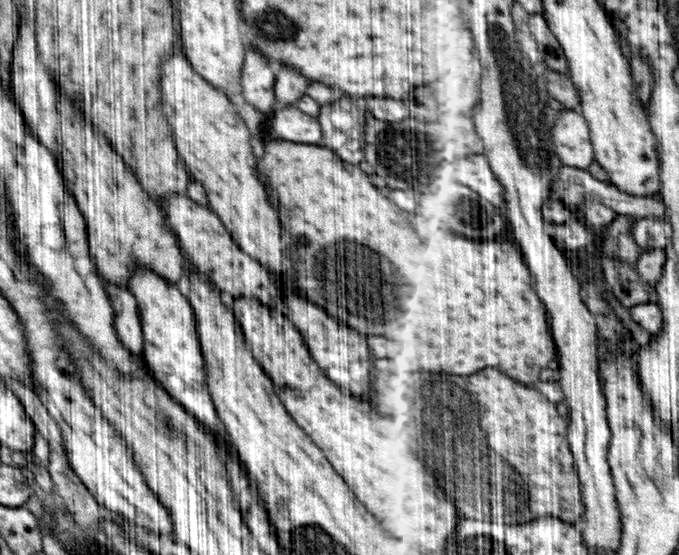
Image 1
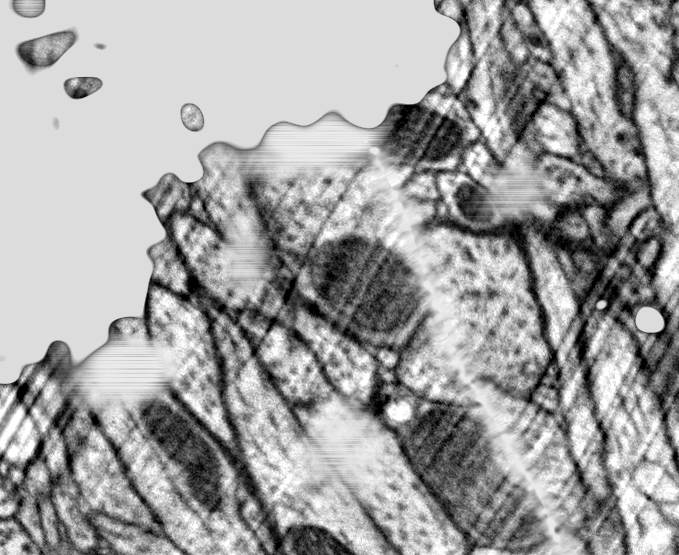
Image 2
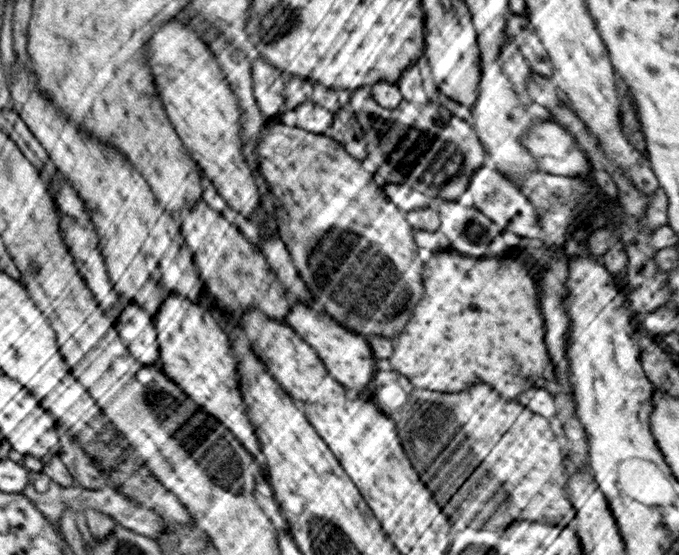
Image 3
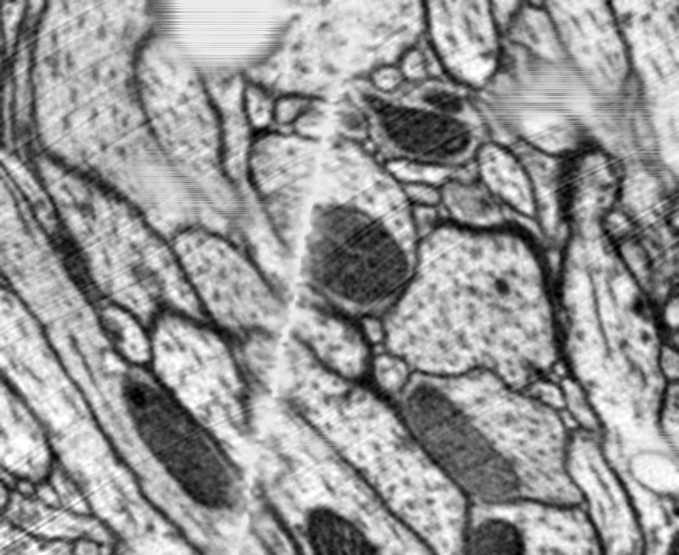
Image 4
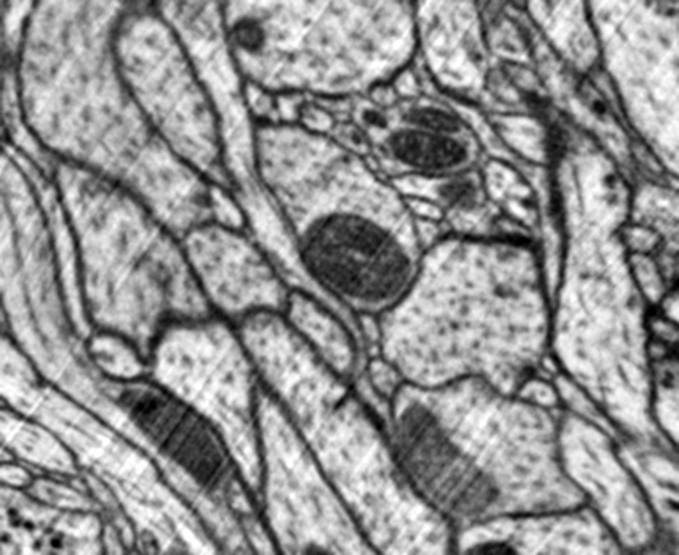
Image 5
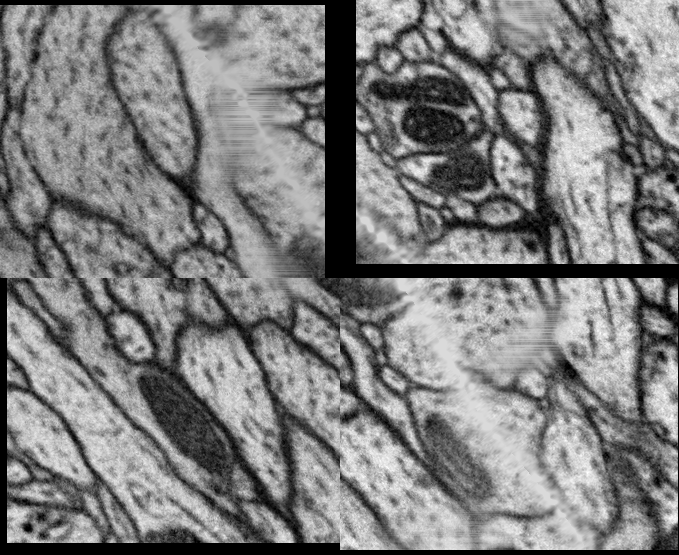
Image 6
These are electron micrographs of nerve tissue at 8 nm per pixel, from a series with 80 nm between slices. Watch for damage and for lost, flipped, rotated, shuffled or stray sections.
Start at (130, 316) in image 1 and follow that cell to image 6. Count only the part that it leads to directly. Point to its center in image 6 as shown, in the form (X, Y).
(134, 341)

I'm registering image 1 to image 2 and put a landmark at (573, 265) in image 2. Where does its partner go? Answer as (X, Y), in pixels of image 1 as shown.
(580, 268)

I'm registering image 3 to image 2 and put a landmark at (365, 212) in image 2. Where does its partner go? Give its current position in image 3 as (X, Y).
(360, 210)

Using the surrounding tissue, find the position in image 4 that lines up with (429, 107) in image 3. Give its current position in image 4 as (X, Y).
(434, 90)

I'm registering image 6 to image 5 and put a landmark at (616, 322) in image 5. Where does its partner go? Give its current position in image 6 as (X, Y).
(616, 317)

